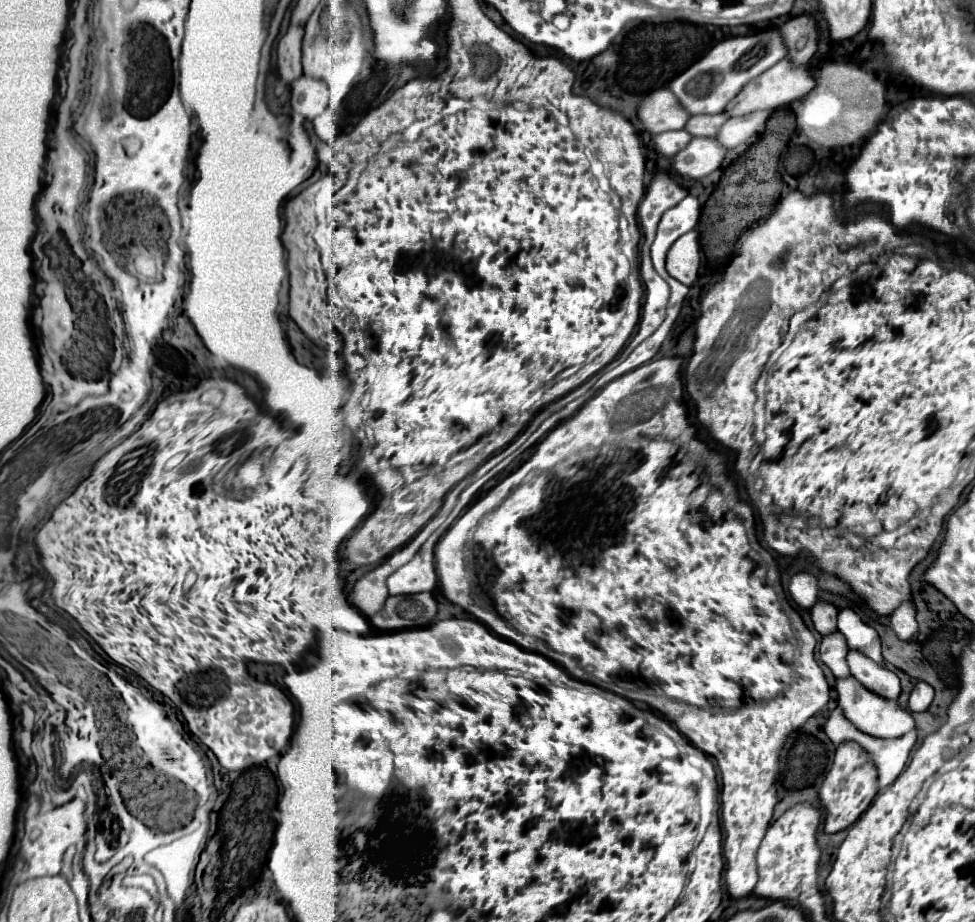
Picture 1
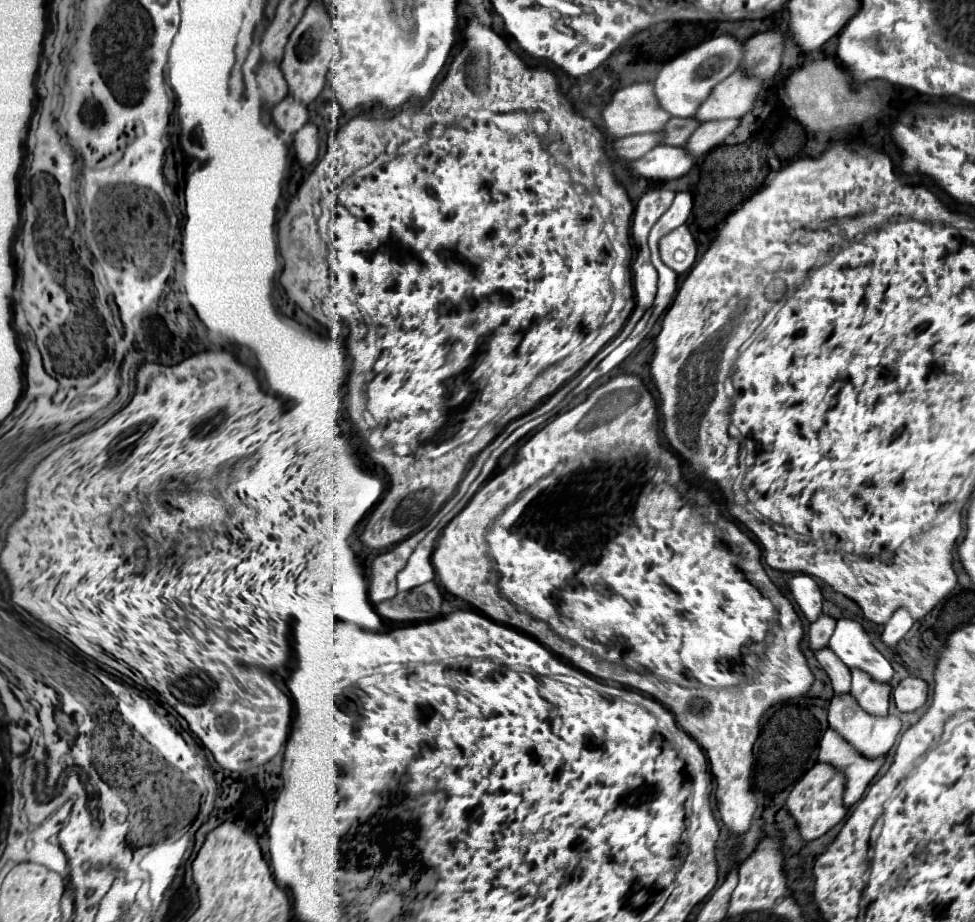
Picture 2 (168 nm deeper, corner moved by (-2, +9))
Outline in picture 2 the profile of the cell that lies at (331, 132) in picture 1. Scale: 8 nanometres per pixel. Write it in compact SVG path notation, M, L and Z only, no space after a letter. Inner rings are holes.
M306 124L294 134L294 154L304 166L308 166L318 158L318 152L320 152L320 130L316 124Z

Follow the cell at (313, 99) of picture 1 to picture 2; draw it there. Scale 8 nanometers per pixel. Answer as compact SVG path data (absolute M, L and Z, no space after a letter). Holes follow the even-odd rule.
M286 96L276 108L272 110L272 120L284 134L298 132L308 122L308 104L302 100L296 100L294 96Z

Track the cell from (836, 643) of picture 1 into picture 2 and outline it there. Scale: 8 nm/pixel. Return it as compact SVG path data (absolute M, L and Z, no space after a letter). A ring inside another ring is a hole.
M820 648L820 652L816 652L818 662L822 664L822 668L826 670L826 674L832 680L834 686L834 694L844 694L850 688L850 680L852 680L852 672L848 668L844 668L844 664L840 664L840 660L836 660L836 654L830 652L830 648Z

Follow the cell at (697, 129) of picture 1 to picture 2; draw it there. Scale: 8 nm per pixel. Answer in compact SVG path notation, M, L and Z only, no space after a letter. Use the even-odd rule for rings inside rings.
M672 118L664 132L668 132L668 138L664 144L682 144L688 140L688 136L692 136L692 130L696 130L700 126L700 122L696 118Z

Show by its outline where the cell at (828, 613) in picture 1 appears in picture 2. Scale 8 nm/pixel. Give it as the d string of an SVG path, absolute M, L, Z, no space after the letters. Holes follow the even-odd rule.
M820 616L816 622L812 622L810 630L808 630L808 642L812 650L824 648L832 636L832 630L836 628L836 620L832 616Z

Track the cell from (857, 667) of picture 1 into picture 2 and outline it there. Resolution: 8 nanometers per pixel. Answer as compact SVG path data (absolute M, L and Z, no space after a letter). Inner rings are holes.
M852 672L852 688L850 694L858 700L858 704L870 712L870 714L886 714L890 696L892 696L892 684L876 684L872 676L864 676L864 672Z

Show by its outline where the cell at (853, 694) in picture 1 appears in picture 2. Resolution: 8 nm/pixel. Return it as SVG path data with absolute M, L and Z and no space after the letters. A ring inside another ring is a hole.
M846 692L844 696L834 696L828 708L828 722L830 728L834 728L846 742L850 742L858 752L862 752L866 758L876 758L884 752L888 752L896 738L902 732L902 720L898 714L888 714L888 716L868 716L856 700L852 700L852 694Z

